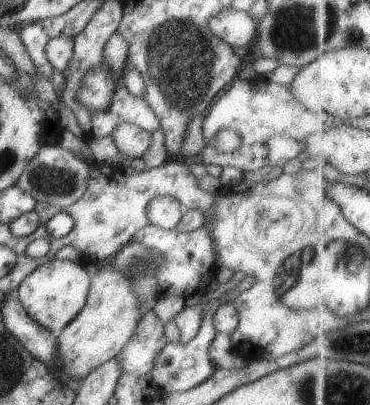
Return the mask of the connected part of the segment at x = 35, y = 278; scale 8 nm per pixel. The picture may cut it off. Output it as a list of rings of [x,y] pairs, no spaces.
[[[53,258],[49,263],[43,263],[41,267],[34,269],[31,275],[25,277],[16,291],[29,317],[45,329],[55,332],[65,329],[65,326],[69,325],[85,307],[90,285],[91,277],[84,262]]]

